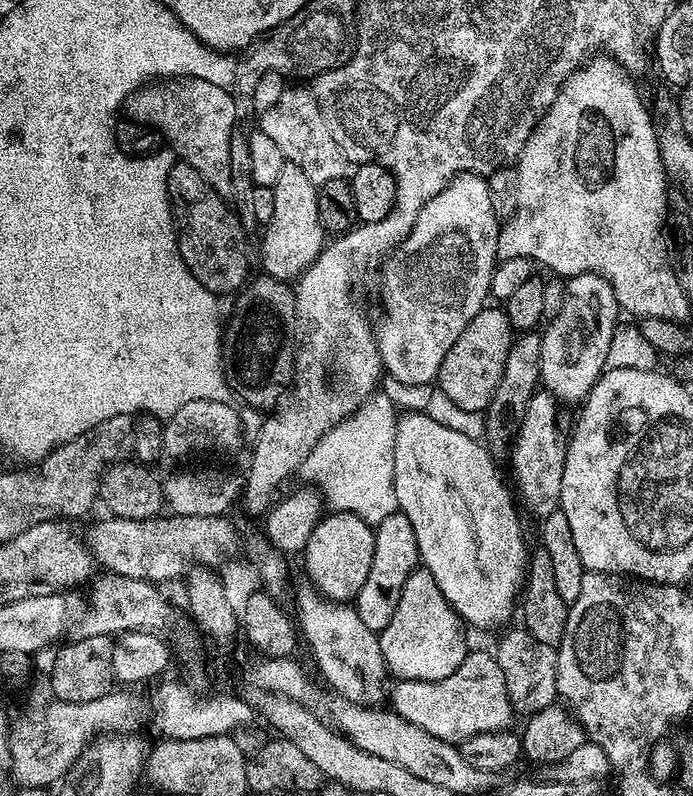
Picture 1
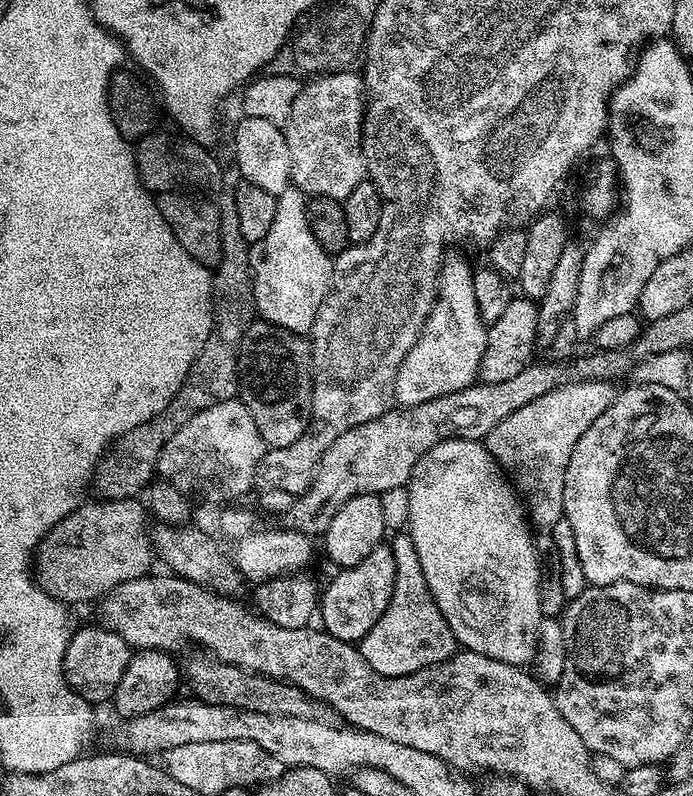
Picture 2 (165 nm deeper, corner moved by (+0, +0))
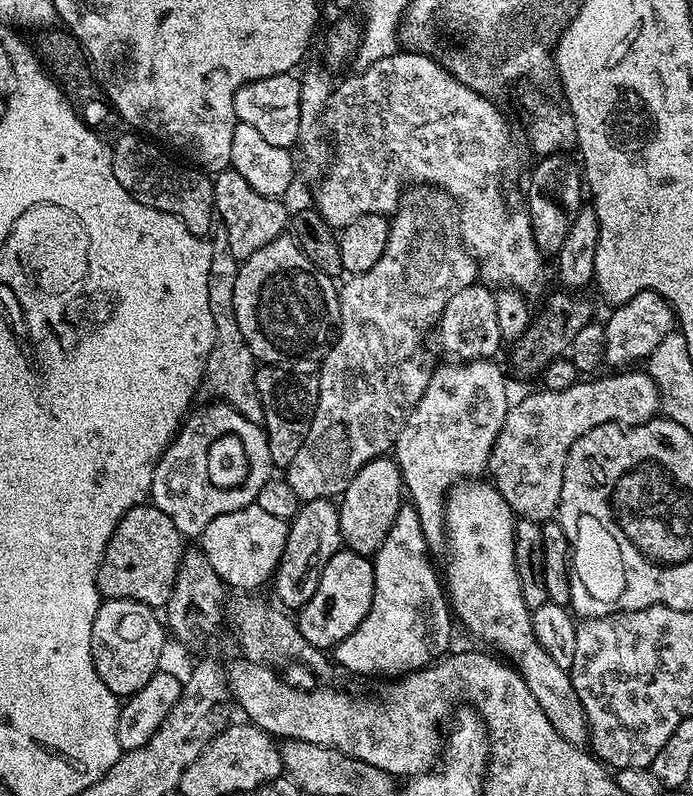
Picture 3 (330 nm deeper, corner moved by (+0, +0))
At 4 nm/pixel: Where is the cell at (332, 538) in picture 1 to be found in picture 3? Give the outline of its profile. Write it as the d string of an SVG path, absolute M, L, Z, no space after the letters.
M383 455L366 462L366 466L354 474L354 482L346 486L344 495L338 500L343 547L369 558L375 557L382 542L386 542L386 534L390 534L390 526L394 526L394 518L405 492L404 479L400 476L400 468L395 459Z

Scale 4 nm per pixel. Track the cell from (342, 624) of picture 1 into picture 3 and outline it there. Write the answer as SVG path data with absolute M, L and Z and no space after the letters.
M254 503L230 514L218 514L210 526L198 538L198 547L210 558L214 574L229 589L260 590L264 583L273 579L282 550L286 546L289 521L276 518Z

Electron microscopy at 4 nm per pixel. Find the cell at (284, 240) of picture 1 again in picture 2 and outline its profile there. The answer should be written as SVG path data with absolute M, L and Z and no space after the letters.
M289 186L277 195L274 222L270 225L266 238L251 245L248 253L252 271L252 303L258 316L260 312L259 319L275 328L285 328L288 332L311 333L314 318L332 286L334 260L326 250L322 250L322 246L318 246L318 238L314 238L314 230L310 230L308 200L299 188Z

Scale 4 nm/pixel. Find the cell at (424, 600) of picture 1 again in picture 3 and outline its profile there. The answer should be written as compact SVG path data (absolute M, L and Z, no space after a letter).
M401 503L398 514L394 518L394 526L390 526L390 534L386 534L386 542L372 560L374 570L374 602L370 602L370 614L362 618L358 630L334 649L336 660L348 672L358 675L376 674L409 674L418 668L427 668L439 661L449 651L448 643L452 640L452 624L454 616L450 611L450 601L446 595L445 585L436 577L436 568L431 564L428 543L422 534L422 522L418 522L418 514L411 503Z

